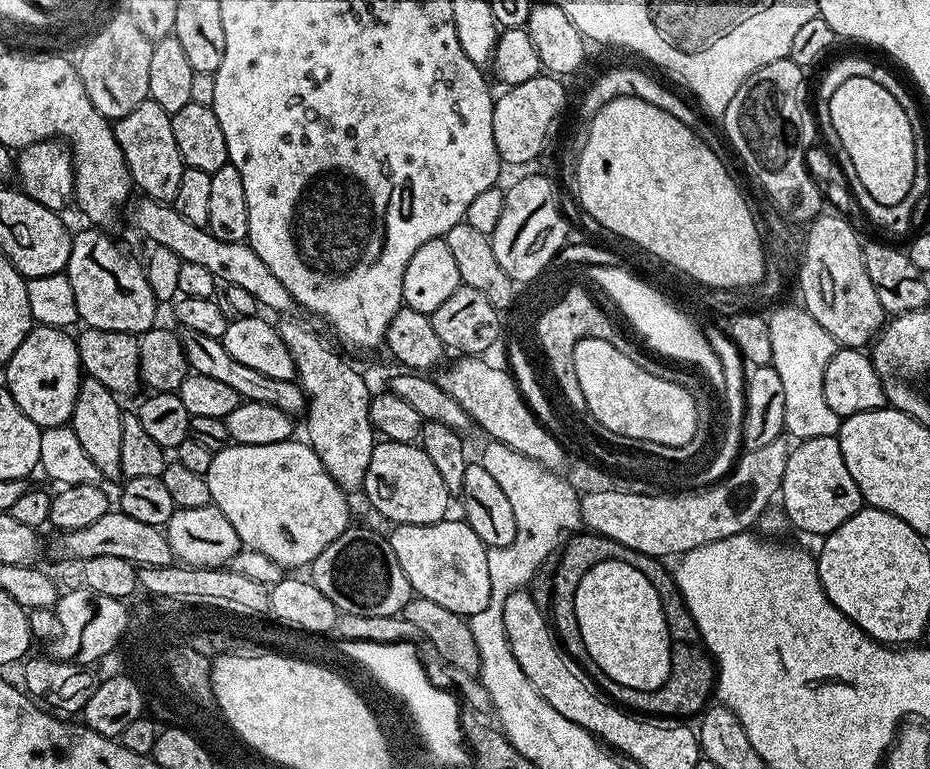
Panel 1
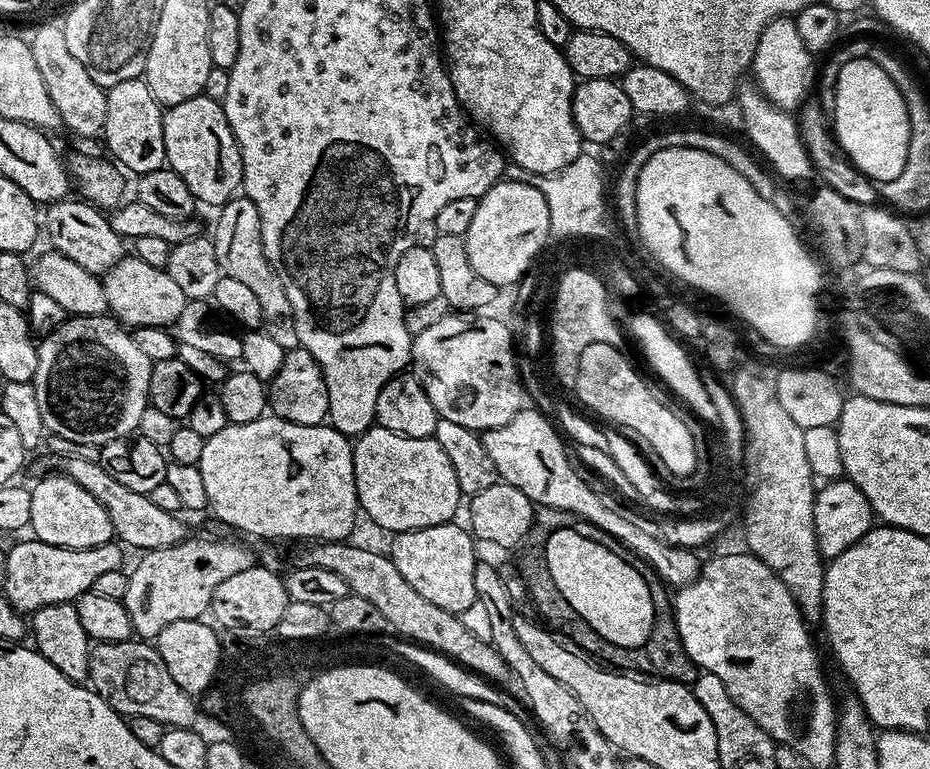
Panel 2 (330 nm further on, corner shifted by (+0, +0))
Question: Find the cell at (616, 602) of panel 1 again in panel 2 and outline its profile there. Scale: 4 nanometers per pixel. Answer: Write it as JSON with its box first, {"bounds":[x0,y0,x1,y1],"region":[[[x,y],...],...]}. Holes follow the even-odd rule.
{"bounds":[544,528,654,648],"region":[[[574,528],[550,534],[544,552],[554,586],[563,590],[565,598],[572,600],[581,614],[588,616],[590,626],[594,626],[606,642],[619,648],[637,648],[650,638],[654,626],[654,604],[650,598],[650,586],[635,569],[633,561],[624,561],[606,546],[582,538]]]}

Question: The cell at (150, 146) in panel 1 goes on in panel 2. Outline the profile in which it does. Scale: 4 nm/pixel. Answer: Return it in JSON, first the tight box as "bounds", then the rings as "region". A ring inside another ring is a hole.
{"bounds":[102,78,166,174],"region":[[[140,78],[118,82],[118,86],[107,89],[107,94],[102,140],[108,143],[112,151],[111,159],[121,169],[130,170],[133,174],[165,167],[166,142],[162,138],[164,112],[154,94],[150,94],[147,84]]]}

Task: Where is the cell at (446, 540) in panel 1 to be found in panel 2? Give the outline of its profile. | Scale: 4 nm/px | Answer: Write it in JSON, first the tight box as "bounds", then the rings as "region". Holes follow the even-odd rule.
{"bounds":[390,522,478,614],"region":[[[456,522],[426,526],[409,532],[398,532],[391,537],[390,555],[394,566],[402,573],[402,578],[422,594],[430,598],[434,606],[459,614],[476,600],[474,590],[474,570],[478,563],[477,545],[467,527],[459,528]],[[473,544],[473,545],[472,545]]]}

